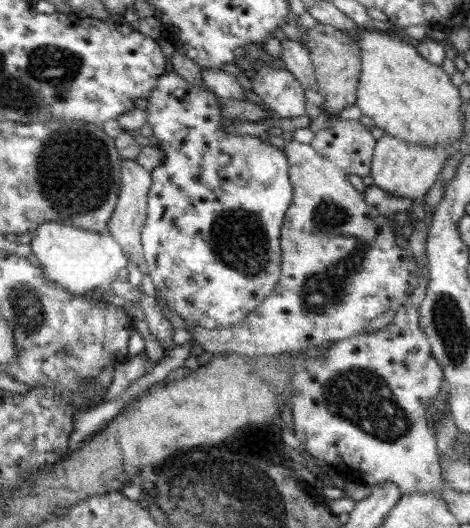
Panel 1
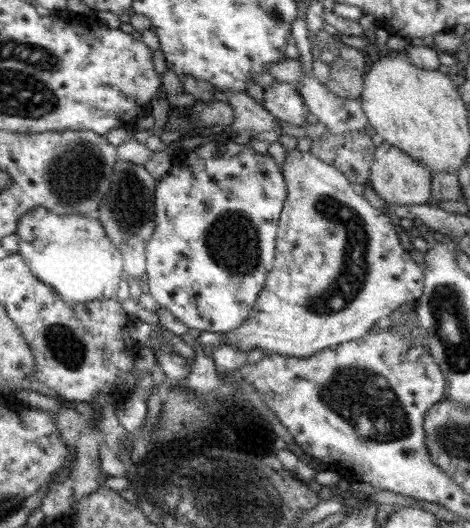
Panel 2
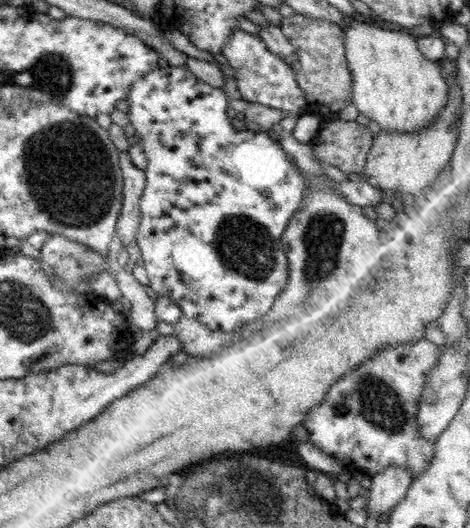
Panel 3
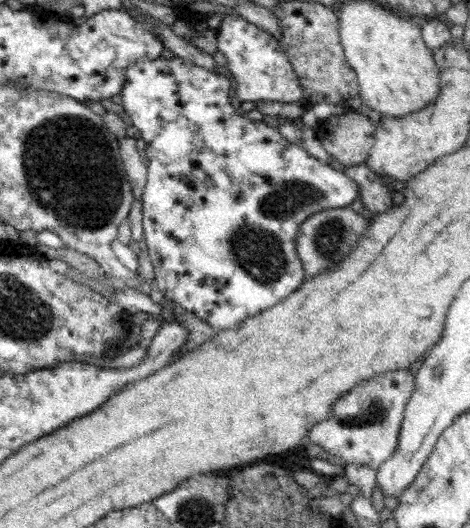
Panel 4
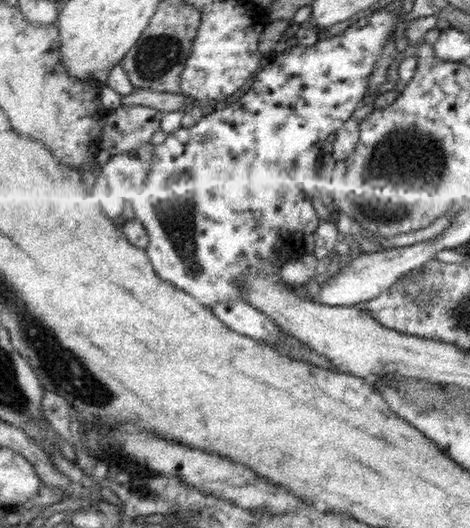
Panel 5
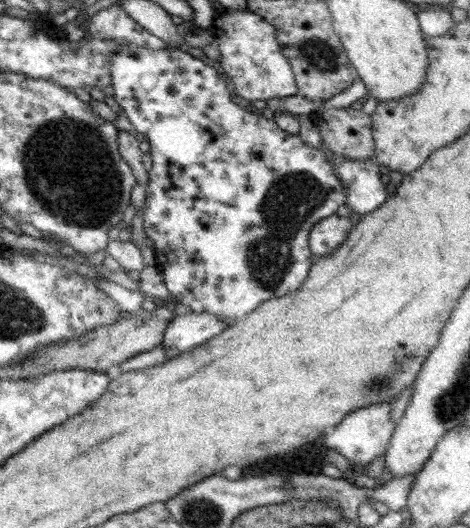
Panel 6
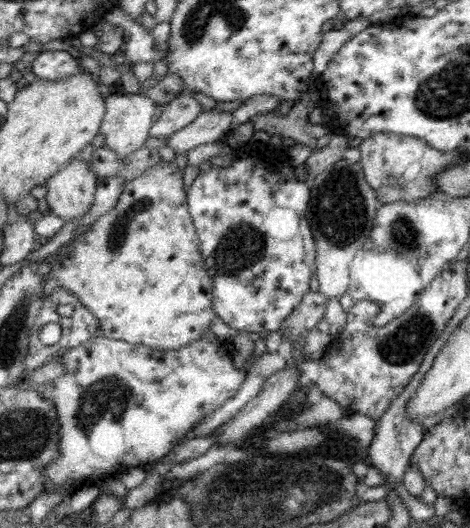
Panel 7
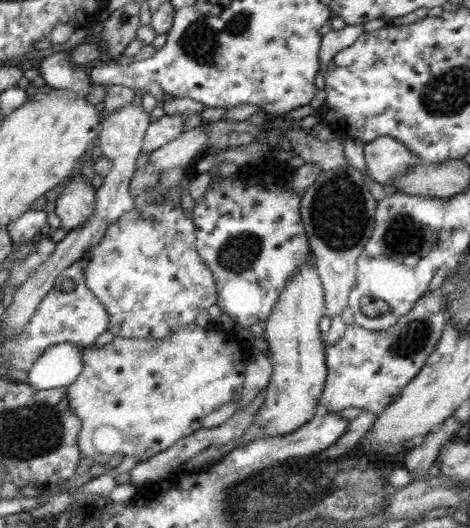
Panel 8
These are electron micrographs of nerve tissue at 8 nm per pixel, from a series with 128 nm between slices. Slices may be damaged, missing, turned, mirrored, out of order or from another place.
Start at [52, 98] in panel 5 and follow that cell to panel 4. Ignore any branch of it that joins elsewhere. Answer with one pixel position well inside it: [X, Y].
[404, 147]

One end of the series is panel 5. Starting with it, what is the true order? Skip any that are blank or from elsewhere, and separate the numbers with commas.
5, 6, 4, 3, 1, 2, 7, 8

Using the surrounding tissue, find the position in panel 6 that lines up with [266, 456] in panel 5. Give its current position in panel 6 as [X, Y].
[197, 455]

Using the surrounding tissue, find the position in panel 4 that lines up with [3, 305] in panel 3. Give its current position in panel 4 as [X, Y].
[6, 302]

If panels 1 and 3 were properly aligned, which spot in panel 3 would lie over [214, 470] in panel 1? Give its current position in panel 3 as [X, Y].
[217, 467]

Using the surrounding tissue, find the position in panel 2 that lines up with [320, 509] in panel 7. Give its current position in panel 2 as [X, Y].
[149, 509]

